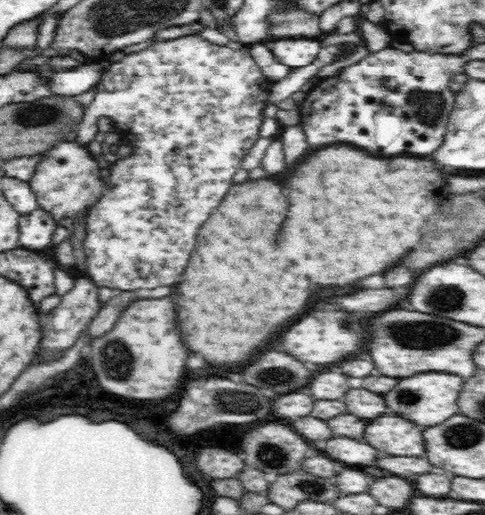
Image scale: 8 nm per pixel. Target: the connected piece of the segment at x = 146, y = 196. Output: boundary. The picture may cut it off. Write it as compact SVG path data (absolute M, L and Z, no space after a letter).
M190 34L179 36L171 39L164 39L156 42L154 45L144 50L129 54L128 58L124 58L122 62L112 63L109 70L105 71L104 80L100 82L94 93L91 95L93 101L87 106L86 116L82 120L82 124L75 132L74 140L84 147L90 146L96 136L98 136L98 120L100 118L111 118L115 128L118 128L120 136L128 138L130 145L134 146L134 152L131 156L124 159L118 159L112 164L110 169L110 177L107 188L104 190L104 197L99 204L92 210L90 218L87 222L87 236L84 246L88 250L87 260L90 262L90 270L88 270L89 278L99 286L108 286L119 291L140 291L140 288L158 288L158 286L172 286L178 284L184 278L184 272L190 264L190 258L196 250L196 240L198 240L198 232L204 226L204 222L212 216L214 208L222 202L222 198L228 194L233 186L232 177L238 172L240 160L247 158L249 148L256 140L260 138L258 135L259 127L262 124L262 110L256 110L254 104L256 100L260 100L260 84L266 82L266 78L262 76L262 68L258 66L250 46L243 45L242 48L234 50L228 46L220 46L206 41L198 34Z

